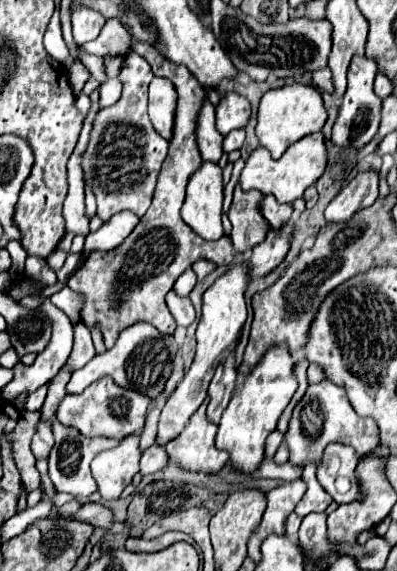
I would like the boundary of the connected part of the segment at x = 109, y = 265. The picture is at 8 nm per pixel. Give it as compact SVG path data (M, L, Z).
M134 43L134 51L150 63L154 75L168 77L174 83L178 91L178 107L174 115L174 137L170 139L170 151L162 165L150 209L122 245L112 251L92 251L68 279L68 287L84 297L84 305L80 309L82 321L90 329L100 329L106 349L114 345L122 329L138 321L154 325L164 335L174 333L176 323L164 303L164 297L172 289L174 281L200 259L214 261L216 265L230 265L234 261L232 239L228 235L222 235L218 241L206 241L198 237L180 217L188 179L202 163L200 151L196 149L194 127L198 109L204 101L204 89L198 81L194 81L194 77L190 77L188 69L182 69L182 65L170 65L170 61L166 61L166 57L162 57L162 53L158 53L152 45Z

